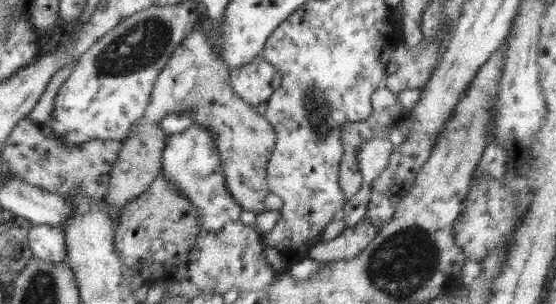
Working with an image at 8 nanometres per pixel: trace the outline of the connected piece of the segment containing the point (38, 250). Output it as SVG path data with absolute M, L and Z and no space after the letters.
M32 224L31 229L27 234L27 239L26 247L33 252L35 258L54 264L66 261L67 248L62 229L51 227L47 224Z

